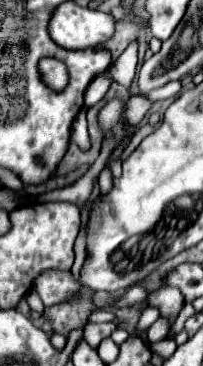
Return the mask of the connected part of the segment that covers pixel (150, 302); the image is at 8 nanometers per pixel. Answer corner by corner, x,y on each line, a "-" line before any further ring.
164,287
164,289
158,289
158,291
152,291
146,299
146,305
148,307
156,307
160,311
160,317
168,319
170,323
170,331
168,331
168,339
174,337
174,319
178,317
182,305
184,305
184,297
182,293
176,289
176,287

